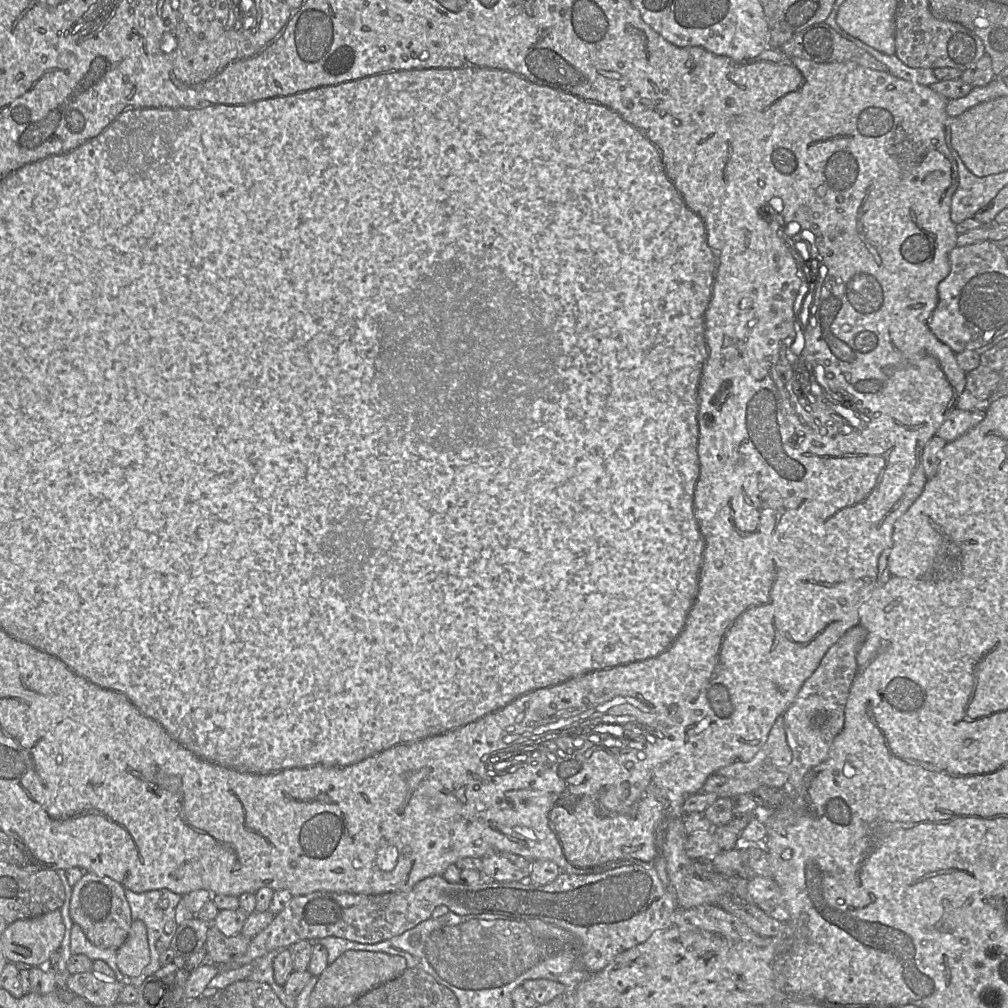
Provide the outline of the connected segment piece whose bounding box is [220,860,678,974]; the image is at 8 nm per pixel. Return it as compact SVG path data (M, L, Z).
M634 860L633 863L627 866L621 866L608 870L602 873L596 874L570 874L560 873L559 876L552 882L545 885L535 885L529 880L526 881L509 881L500 882L493 879L482 876L482 879L477 883L463 884L463 883L450 883L443 876L436 875L424 878L423 880L416 883L413 888L409 891L403 892L388 892L378 895L365 895L365 894L353 894L353 893L335 893L326 891L316 891L307 895L293 896L284 909L277 915L275 915L273 921L266 927L262 932L252 938L250 945L241 957L236 958L232 963L220 966L220 970L231 970L242 967L246 964L250 964L256 961L271 951L277 948L291 948L292 945L296 944L301 940L314 941L316 939L325 938L329 936L340 937L350 941L355 941L363 944L374 944L384 940L388 940L394 936L398 936L405 931L415 927L419 923L428 920L432 916L433 910L438 906L446 906L453 913L458 915L471 915L471 914L495 914L503 916L502 919L508 920L530 920L538 919L546 923L555 925L562 929L567 930L573 934L579 941L580 946L580 957L584 968L595 974L605 968L613 959L621 952L628 950L644 941L646 941L656 930L667 929L673 925L673 914L675 909L678 907L677 898L671 888L667 888L661 882L658 873L654 867L654 863L644 862L642 860Z

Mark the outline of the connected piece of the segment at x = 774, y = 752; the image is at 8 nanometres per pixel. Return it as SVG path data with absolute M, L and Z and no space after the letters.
M781 715L772 726L765 745L750 761L734 762L718 769L715 774L783 788L788 781L791 761L792 752L784 729L784 715Z

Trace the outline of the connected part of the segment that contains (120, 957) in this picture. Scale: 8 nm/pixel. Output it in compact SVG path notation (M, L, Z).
M133 920L126 940L116 951L119 970L128 977L141 974L150 962L150 951L145 924Z

